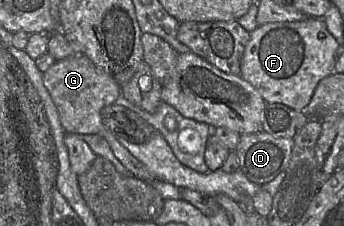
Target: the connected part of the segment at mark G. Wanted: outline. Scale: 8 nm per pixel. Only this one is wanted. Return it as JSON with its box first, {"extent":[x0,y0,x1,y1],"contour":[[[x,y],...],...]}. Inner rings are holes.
{"extent":[43,54,157,183],"contour":[[[78,54],[75,57],[56,61],[43,73],[43,84],[57,109],[60,122],[66,133],[95,134],[103,137],[108,142],[114,155],[133,177],[147,183],[157,179],[142,162],[119,142],[102,122],[102,109],[115,104],[122,94],[122,87],[109,74],[95,65],[88,57]]]}

